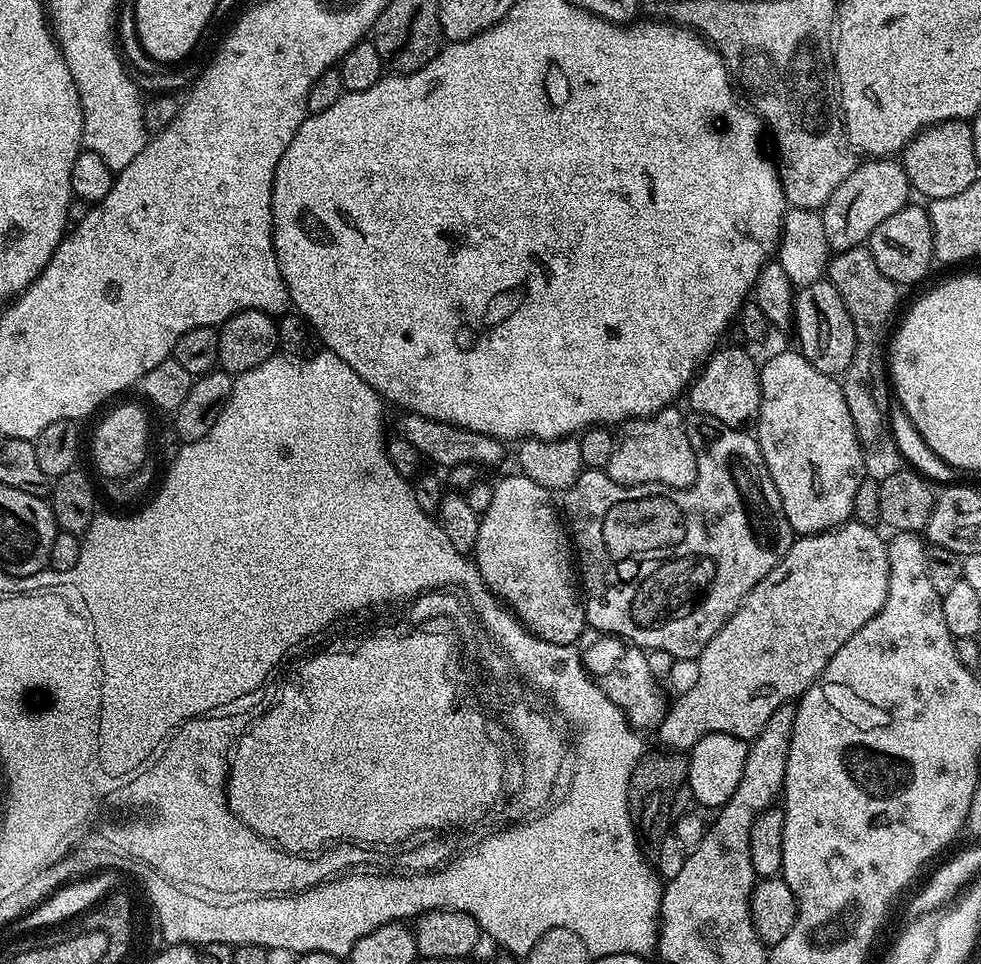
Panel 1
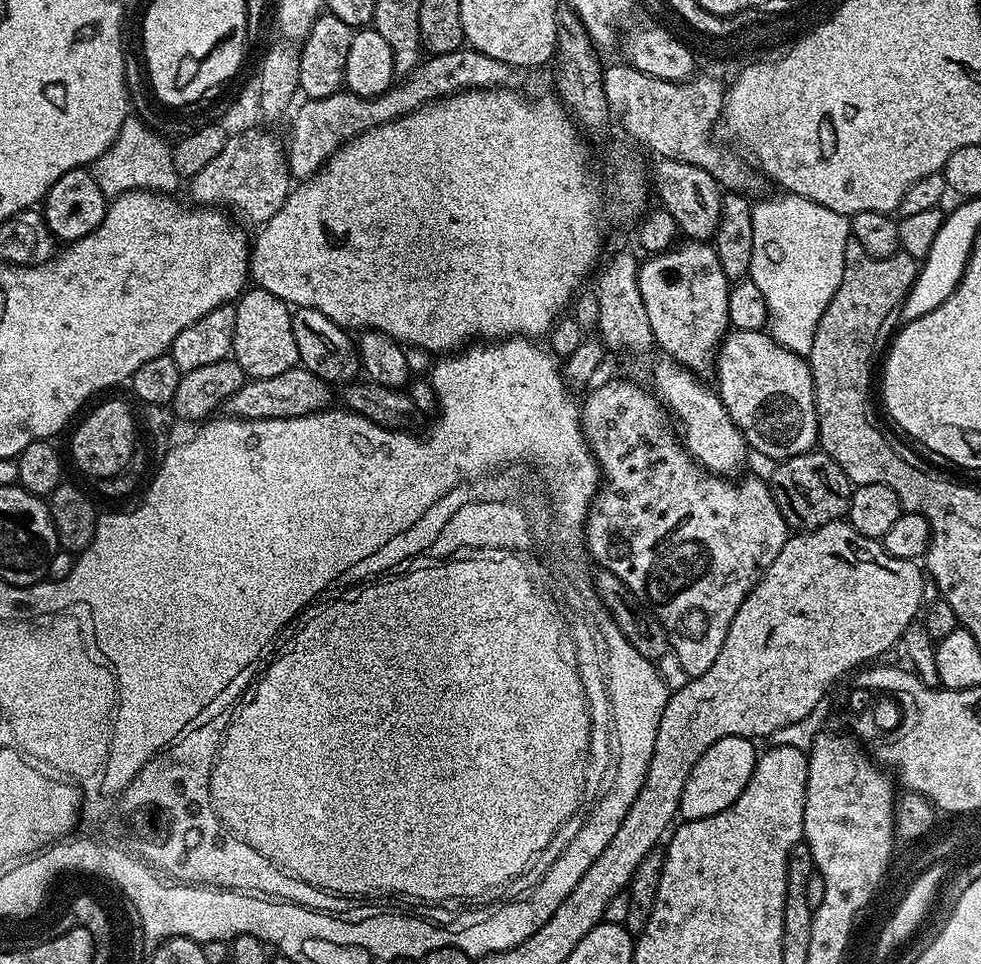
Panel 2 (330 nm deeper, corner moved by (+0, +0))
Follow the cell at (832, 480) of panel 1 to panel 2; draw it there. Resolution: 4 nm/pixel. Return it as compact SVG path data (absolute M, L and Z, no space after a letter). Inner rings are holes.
M729 331L724 341L720 343L720 353L716 356L714 384L730 418L744 435L744 441L753 453L761 452L762 455L769 456L772 462L779 462L794 458L803 452L811 452L817 447L818 418L812 371L808 361L797 352L783 348L767 331Z

